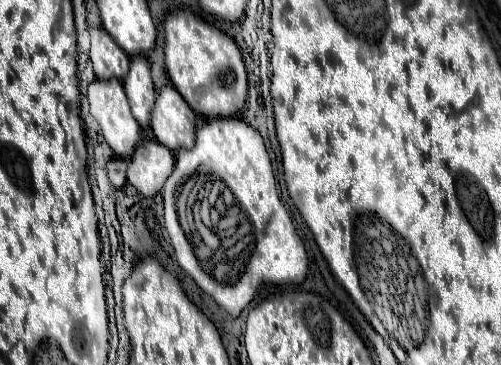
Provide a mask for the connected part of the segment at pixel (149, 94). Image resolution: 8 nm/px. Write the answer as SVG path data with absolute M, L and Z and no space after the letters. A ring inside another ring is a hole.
M134 56L130 62L130 72L124 80L124 92L128 96L134 118L142 128L150 124L150 114L154 108L156 90L150 78L150 64L144 56Z

